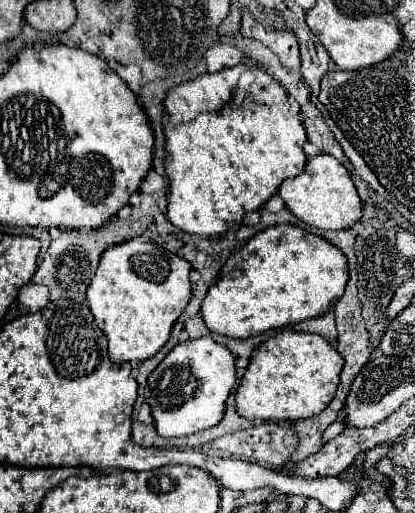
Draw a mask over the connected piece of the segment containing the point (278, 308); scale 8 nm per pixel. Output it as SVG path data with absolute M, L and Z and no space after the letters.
M277 224L257 232L241 250L237 250L225 262L219 278L215 278L211 290L203 300L201 316L205 320L205 326L215 334L223 334L229 338L249 338L269 328L281 328L293 322L323 316L343 296L347 280L347 258L339 248L299 226Z

